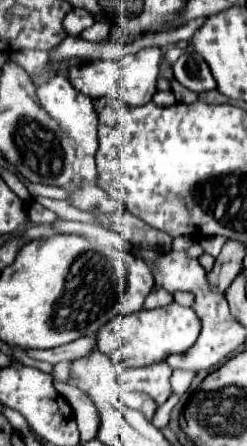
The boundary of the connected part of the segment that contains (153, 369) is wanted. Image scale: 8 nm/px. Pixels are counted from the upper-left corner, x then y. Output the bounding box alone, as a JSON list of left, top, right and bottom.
[118,361,172,407]

